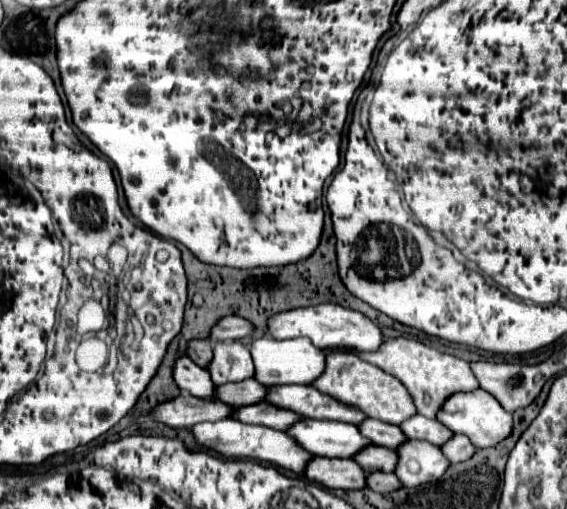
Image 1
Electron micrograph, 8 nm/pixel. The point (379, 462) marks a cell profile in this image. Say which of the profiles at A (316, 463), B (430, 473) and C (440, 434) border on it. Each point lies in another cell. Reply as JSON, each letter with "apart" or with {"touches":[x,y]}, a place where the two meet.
{"A":{"touches":[359,465]},"B":{"touches":[395,460]},"C":"apart"}

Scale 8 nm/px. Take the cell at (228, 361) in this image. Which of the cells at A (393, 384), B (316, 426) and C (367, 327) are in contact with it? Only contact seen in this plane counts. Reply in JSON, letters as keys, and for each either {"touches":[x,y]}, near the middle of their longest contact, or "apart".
{"A":"apart","B":"apart","C":"apart"}

